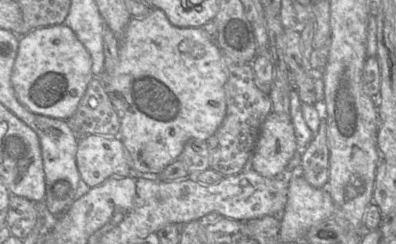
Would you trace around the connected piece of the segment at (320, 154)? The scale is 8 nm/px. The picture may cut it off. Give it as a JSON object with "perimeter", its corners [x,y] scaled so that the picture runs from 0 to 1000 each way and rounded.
{"perimeter":[[[811,496],[801,549],[780,594],[763,615],[760,676],[753,709],[795,770],[826,770],[831,734],[831,607],[826,504]]]}

